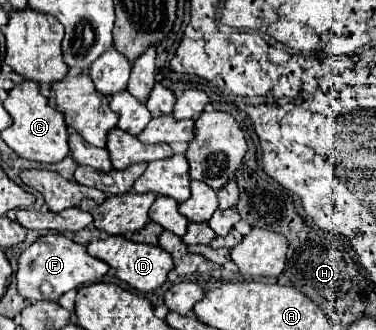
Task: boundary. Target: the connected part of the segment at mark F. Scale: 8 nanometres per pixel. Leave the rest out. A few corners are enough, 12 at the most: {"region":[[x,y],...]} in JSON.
{"region":[[60,233],[18,259],[18,293],[56,301],[110,265]]}

